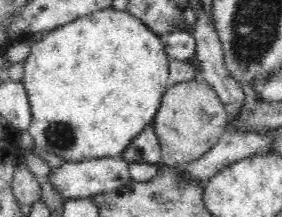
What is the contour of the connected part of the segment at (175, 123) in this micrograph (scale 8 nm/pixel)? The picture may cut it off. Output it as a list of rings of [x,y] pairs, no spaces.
[[[202,78],[176,84],[165,91],[152,126],[160,141],[162,163],[183,168],[217,143],[228,127],[228,113],[215,90]]]

